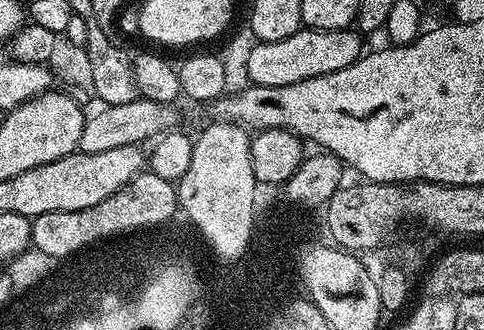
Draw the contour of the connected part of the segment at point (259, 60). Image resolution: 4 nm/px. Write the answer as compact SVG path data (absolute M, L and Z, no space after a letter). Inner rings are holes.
M303 27L299 29L298 32L288 35L288 39L255 43L251 48L251 54L248 57L244 73L245 76L250 76L249 80L256 85L267 85L268 87L295 85L304 79L328 75L332 71L340 71L344 67L351 65L351 63L358 60L359 57L363 56L364 48L362 49L361 39L363 40L363 38L350 27L344 29L307 29Z

